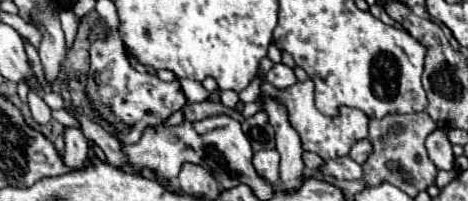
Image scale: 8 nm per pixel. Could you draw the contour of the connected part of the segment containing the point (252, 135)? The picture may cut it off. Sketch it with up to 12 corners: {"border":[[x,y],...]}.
{"border":[[263,111],[243,121],[253,151],[275,149],[275,133]]}

